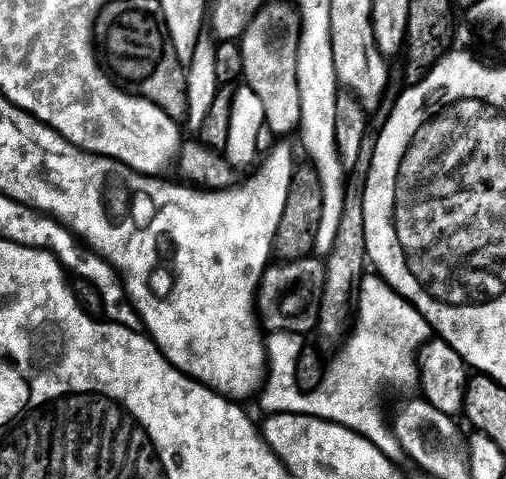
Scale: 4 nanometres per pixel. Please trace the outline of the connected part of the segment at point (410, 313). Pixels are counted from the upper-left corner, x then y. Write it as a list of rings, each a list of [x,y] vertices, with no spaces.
[[[366,275],[361,286],[355,331],[348,339],[349,346],[343,358],[328,373],[327,383],[316,390],[301,388],[297,381],[299,364],[295,361],[295,348],[293,352],[294,335],[275,332],[267,340],[269,362],[259,401],[269,414],[290,412],[341,424],[370,440],[376,448],[383,450],[388,460],[396,461],[402,451],[390,421],[387,416],[385,420],[385,412],[381,409],[381,391],[384,388],[418,387],[419,353],[433,335],[433,328],[415,305],[404,300],[380,276]]]

